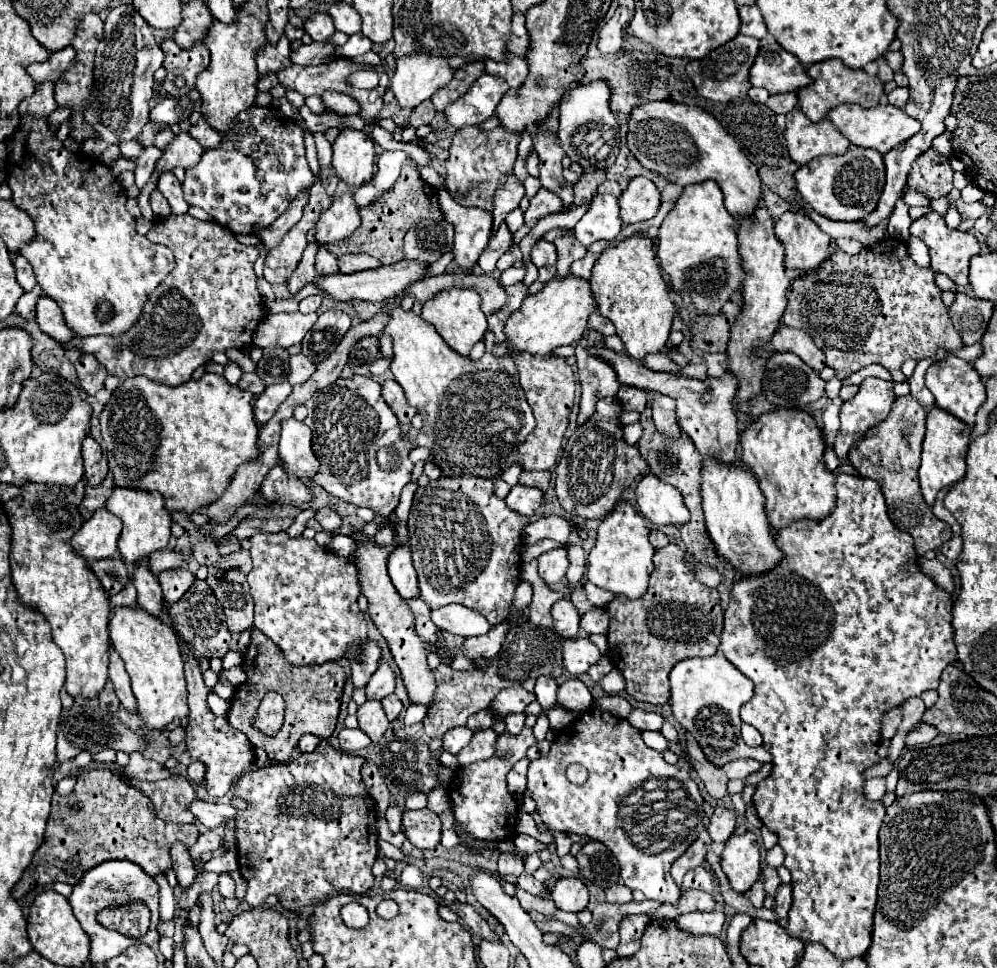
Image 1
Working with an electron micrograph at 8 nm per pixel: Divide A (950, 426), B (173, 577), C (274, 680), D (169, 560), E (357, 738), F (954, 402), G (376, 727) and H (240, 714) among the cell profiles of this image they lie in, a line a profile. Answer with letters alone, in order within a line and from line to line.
A
B
C H
D
E
F
G

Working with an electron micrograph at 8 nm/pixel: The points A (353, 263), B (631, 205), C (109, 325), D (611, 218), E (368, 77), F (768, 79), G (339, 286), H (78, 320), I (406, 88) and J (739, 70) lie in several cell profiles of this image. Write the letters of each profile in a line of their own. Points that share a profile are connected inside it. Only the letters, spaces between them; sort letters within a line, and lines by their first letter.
A
B
C H
D
E
F
G
I
J

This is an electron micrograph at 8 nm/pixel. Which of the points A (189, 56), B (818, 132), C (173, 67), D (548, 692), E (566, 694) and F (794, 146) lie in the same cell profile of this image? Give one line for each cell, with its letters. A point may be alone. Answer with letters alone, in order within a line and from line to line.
A C
B F
D
E

